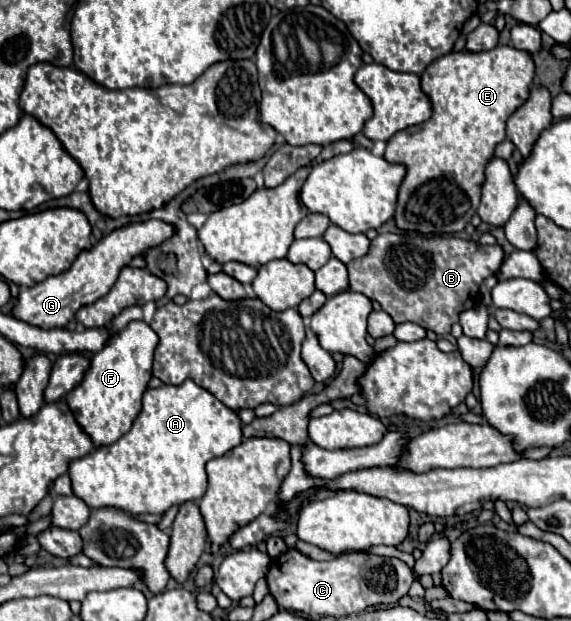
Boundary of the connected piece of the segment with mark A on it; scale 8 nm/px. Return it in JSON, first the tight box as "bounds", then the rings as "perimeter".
{"bounds":[69,380,243,514],"perimeter":[[[185,380],[181,386],[159,386],[143,394],[143,410],[133,422],[133,428],[109,446],[95,448],[81,460],[71,462],[69,476],[73,482],[73,494],[81,498],[89,508],[117,508],[127,514],[163,514],[171,506],[201,500],[207,488],[205,464],[211,458],[225,456],[241,444],[243,422],[237,412],[225,408],[211,392],[205,392],[193,380]]]}

